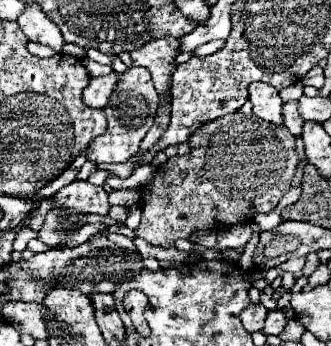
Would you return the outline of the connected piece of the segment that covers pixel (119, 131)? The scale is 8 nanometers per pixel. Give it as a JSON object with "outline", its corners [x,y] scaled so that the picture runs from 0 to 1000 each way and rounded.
{"outline":[[[396,191],[372,214],[360,214],[360,231],[347,243],[347,266],[335,272],[329,301],[311,312],[323,329],[329,370],[317,387],[275,405],[263,422],[263,462],[275,468],[384,468],[396,451],[414,445],[426,405],[438,399],[444,376],[462,364],[462,341],[480,306],[474,266],[456,237],[456,214],[444,197]]]}

